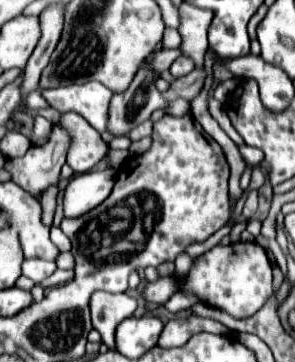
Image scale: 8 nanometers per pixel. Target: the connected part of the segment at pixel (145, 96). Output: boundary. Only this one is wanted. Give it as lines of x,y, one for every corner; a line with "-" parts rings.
140,68
134,82
130,84
130,88
122,94
112,96
112,102
108,108
106,130
114,138
126,136
138,124
148,120
156,108
168,108
168,112
172,116
186,114
190,104
186,100
174,100
174,102
162,100
162,94
154,86
156,78
158,78
158,72

